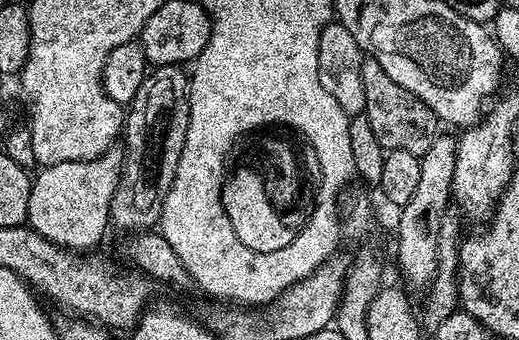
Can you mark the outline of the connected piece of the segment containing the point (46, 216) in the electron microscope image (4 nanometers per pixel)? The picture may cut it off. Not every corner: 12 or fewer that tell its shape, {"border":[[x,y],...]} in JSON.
{"border":[[123,166],[43,167],[27,225],[64,250],[95,251]]}

